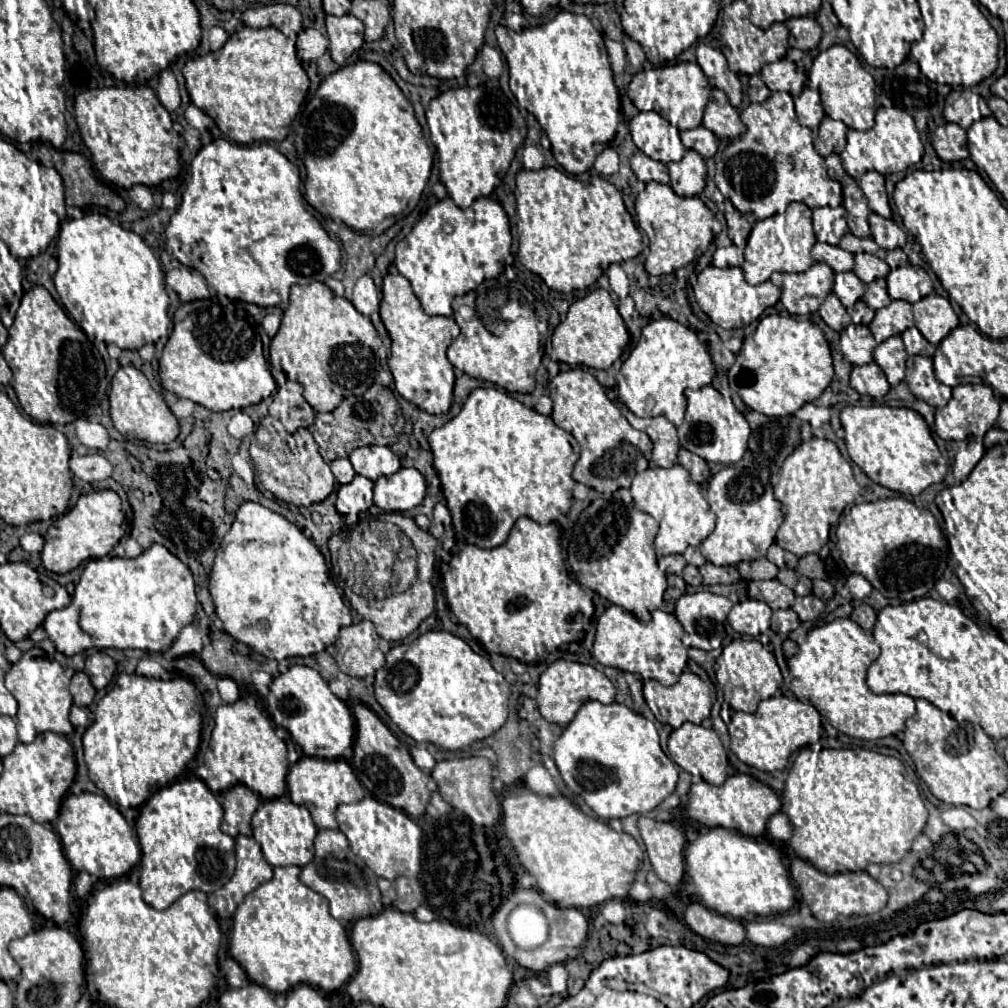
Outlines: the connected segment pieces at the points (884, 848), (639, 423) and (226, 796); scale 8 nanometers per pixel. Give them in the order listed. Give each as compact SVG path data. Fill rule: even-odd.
M804 747L787 775L781 793L781 811L793 825L791 847L797 857L809 861L823 873L847 873L861 871L869 863L897 863L911 853L927 853L931 840L923 831L929 817L923 798L903 763L895 757L869 749L821 749L816 752L813 747Z
M621 405L621 411L635 429L645 431L651 437L653 463L657 467L673 467L677 463L677 451L679 451L675 425L665 417L637 417L625 405Z
M233 785L221 797L225 817L221 829L231 835L251 835L251 817L259 807L259 797L245 785Z

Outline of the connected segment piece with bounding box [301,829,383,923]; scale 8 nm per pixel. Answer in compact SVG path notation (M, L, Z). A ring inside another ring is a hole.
M321 829L315 837L315 857L303 867L301 881L313 891L329 899L331 915L343 923L353 923L361 917L371 917L383 911L381 893L377 887L377 875L349 849L349 843L341 831Z

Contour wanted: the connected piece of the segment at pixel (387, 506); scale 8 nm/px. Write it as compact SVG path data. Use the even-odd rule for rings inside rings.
M401 467L397 473L375 481L373 501L383 511L407 511L417 507L425 493L425 477L415 467Z

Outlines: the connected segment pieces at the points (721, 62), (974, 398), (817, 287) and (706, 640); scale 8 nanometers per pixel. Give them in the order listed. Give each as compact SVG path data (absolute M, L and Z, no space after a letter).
M699 43L695 55L697 55L697 63L703 69L703 73L707 75L711 87L717 87L717 89L725 91L727 97L729 97L729 101L731 101L731 105L737 107L741 103L741 97L743 97L743 93L741 93L741 81L729 69L727 59L721 53L721 49L715 49L715 47Z
M957 385L949 403L935 413L933 430L945 441L963 441L969 437L983 437L999 417L999 399L989 385Z
M815 263L803 273L787 273L781 287L781 303L791 315L815 313L831 293L833 277L833 269L825 263Z
M685 593L679 597L675 617L685 629L685 643L697 649L717 649L725 639L725 619L733 603L715 593Z

